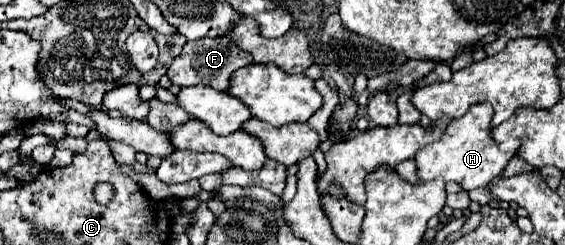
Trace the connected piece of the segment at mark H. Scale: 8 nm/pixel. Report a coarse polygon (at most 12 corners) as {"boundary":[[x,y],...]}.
{"boundary":[[492,104],[470,106],[414,158],[420,180],[488,186],[518,152],[496,142]]}

